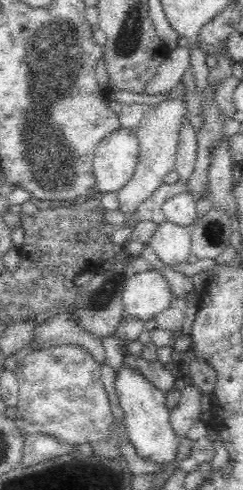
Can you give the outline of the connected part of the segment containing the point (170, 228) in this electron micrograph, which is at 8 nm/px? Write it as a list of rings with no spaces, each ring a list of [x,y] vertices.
[[[163,222],[150,237],[150,246],[166,266],[187,263],[193,259],[191,253],[191,231]]]

